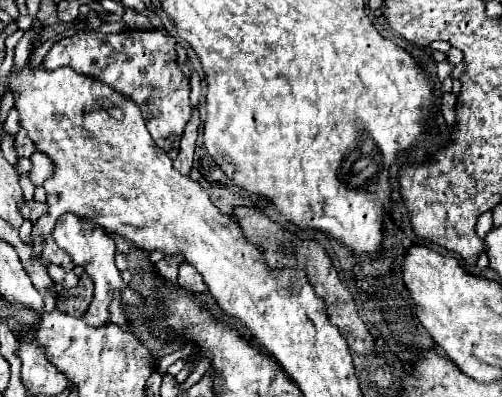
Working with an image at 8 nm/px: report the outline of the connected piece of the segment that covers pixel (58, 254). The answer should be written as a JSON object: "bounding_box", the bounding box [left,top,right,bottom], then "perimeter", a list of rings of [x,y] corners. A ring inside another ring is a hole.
{"bounding_box":[41,237,75,269],"perimeter":[[[47,237],[47,239],[45,239],[45,249],[43,249],[41,259],[43,259],[45,263],[53,263],[53,265],[59,265],[59,267],[63,267],[63,269],[73,269],[73,267],[75,267],[75,265],[71,263],[71,257],[55,243],[53,237]]]}

